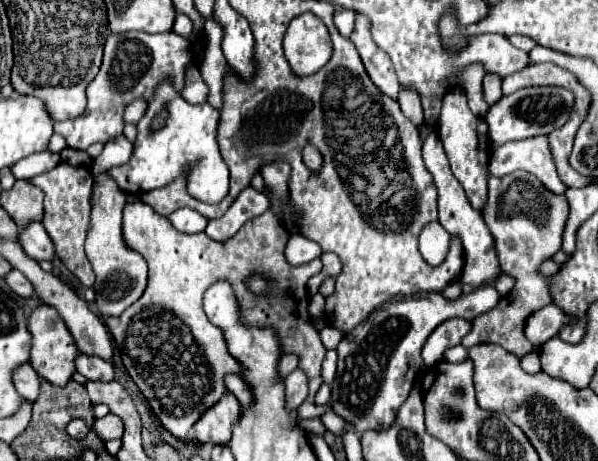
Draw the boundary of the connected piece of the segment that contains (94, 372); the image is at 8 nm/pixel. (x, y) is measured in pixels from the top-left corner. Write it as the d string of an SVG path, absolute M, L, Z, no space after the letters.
M80 354L76 358L78 372L84 374L88 380L98 380L98 382L112 382L114 380L114 364L100 360L98 356L84 356Z

